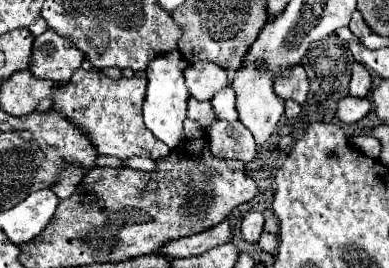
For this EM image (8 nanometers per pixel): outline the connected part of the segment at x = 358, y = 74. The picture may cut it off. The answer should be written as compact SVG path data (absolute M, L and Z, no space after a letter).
M360 63L352 65L352 79L350 79L350 95L352 97L366 97L372 89L372 75Z

